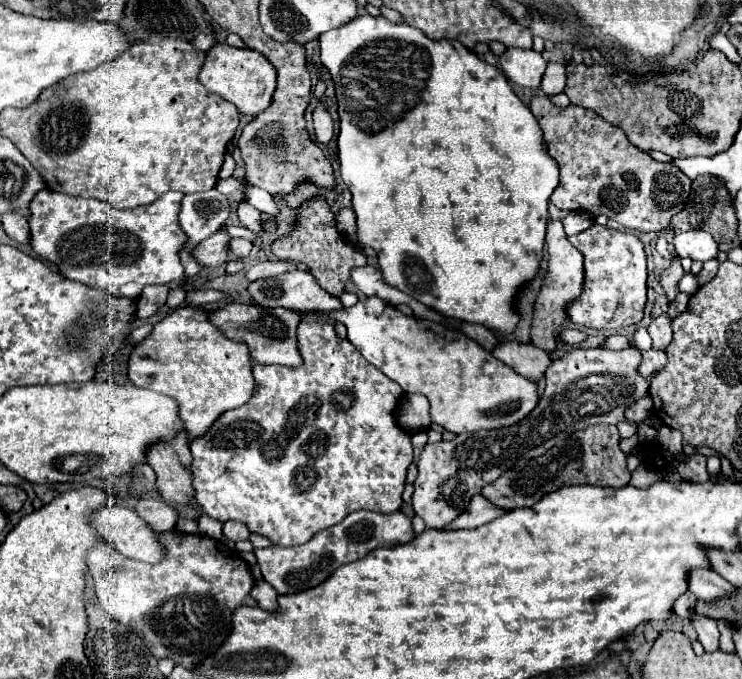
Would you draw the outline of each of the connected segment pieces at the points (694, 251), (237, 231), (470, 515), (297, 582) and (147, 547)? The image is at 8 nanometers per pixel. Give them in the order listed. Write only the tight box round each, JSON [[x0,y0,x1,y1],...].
[[672,230,718,262],[220,224,260,242],[446,494,506,530],[254,510,416,596],[92,504,164,564]]

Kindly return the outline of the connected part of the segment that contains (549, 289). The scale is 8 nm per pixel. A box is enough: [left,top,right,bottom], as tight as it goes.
[532,220,584,352]

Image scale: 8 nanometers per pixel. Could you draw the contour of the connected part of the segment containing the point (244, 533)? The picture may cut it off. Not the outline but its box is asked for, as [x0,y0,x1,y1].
[224,522,250,542]

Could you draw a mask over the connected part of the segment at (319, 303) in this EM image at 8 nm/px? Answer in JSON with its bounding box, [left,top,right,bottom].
[248,270,344,310]

